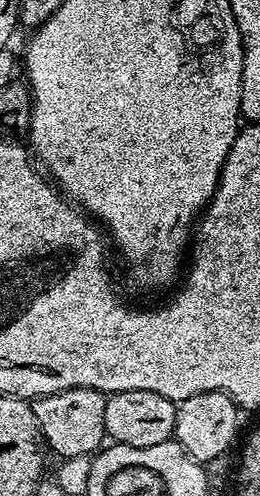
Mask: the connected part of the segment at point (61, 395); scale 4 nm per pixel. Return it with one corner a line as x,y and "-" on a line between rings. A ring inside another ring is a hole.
69,388
56,394
46,394
31,402
33,416
37,416
37,424
43,433
43,440
48,451
59,454
60,459
72,458
73,456
91,456
104,445
107,438
105,428
105,404
108,395
93,388

